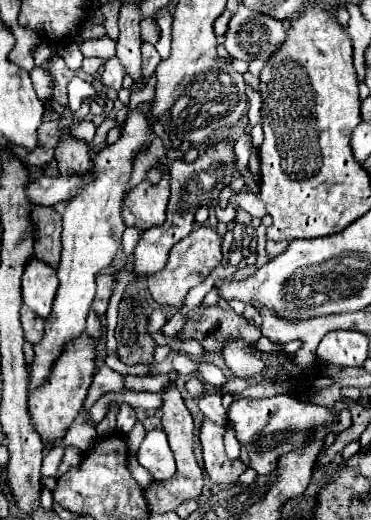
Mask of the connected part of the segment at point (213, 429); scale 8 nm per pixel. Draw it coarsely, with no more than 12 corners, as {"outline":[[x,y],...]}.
{"outline":[[204,418],[200,444],[210,480],[232,484],[246,470],[224,454],[224,426]]}

